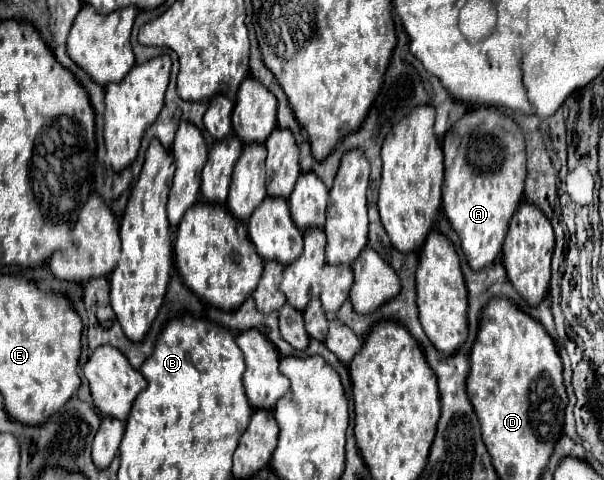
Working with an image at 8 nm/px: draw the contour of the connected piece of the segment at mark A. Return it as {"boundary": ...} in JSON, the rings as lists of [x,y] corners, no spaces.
{"boundary":[[[480,107],[466,113],[460,121],[452,125],[452,129],[446,133],[442,141],[442,151],[444,151],[444,165],[446,165],[446,177],[442,187],[442,209],[452,229],[458,233],[462,241],[462,251],[468,259],[468,265],[474,271],[480,271],[492,265],[494,259],[500,255],[508,223],[514,211],[518,209],[518,203],[522,201],[524,179],[526,179],[524,137],[518,125],[510,117],[504,117],[494,107]]]}

